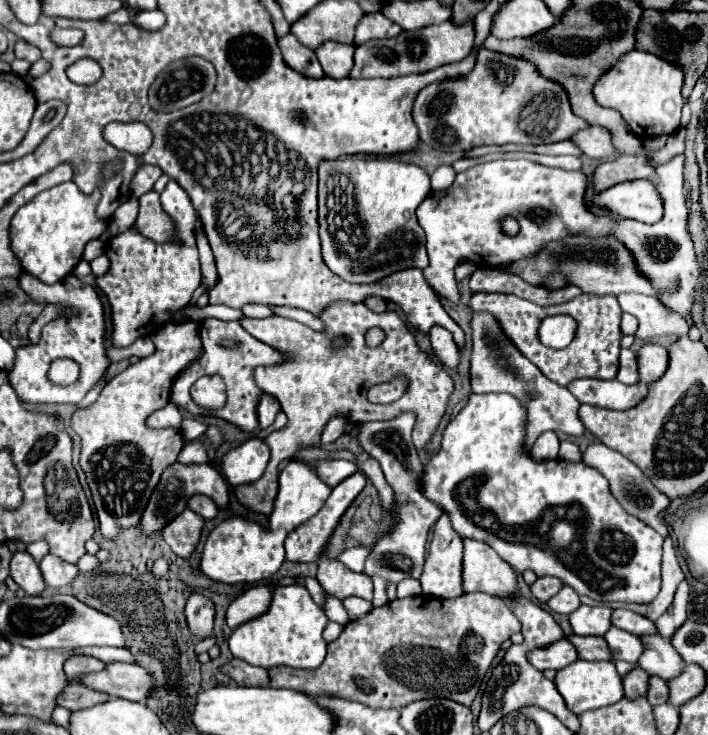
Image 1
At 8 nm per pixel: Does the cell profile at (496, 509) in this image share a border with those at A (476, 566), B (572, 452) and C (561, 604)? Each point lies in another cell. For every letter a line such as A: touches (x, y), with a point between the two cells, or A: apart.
A: touches (493, 549)
B: touches (568, 461)
C: touches (572, 588)

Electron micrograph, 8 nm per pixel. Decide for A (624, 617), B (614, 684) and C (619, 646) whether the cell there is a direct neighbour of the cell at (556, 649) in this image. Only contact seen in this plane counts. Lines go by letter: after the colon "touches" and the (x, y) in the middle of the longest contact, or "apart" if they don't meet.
A: apart
B: touches (568, 665)
C: apart

